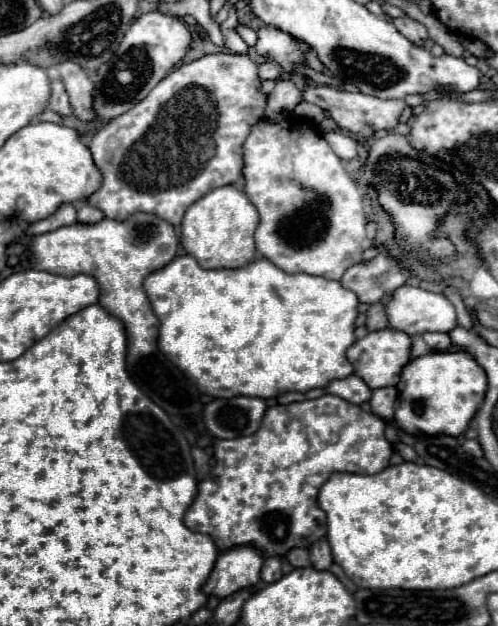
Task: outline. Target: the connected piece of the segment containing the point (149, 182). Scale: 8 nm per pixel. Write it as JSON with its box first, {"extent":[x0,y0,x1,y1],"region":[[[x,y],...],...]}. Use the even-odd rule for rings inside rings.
{"extent":[89,54,267,226],"region":[[[209,54],[203,56],[195,62],[183,64],[179,68],[175,68],[173,72],[169,72],[151,92],[145,100],[141,100],[139,104],[135,104],[131,110],[127,110],[125,114],[113,118],[107,126],[103,126],[95,136],[91,136],[89,140],[89,150],[93,154],[95,164],[101,168],[103,172],[103,186],[89,198],[89,204],[99,208],[107,218],[115,218],[115,220],[125,220],[127,216],[135,214],[135,212],[149,212],[155,214],[167,222],[171,222],[173,226],[179,226],[183,220],[183,212],[201,196],[205,196],[207,192],[227,186],[227,184],[235,184],[239,174],[241,174],[241,166],[243,166],[243,142],[251,132],[251,126],[255,126],[261,118],[263,118],[263,108],[265,108],[265,100],[267,94],[263,94],[259,90],[259,76],[257,76],[257,64],[247,56],[247,54]],[[213,98],[215,98],[215,108],[217,108],[217,128],[213,128]]]}

